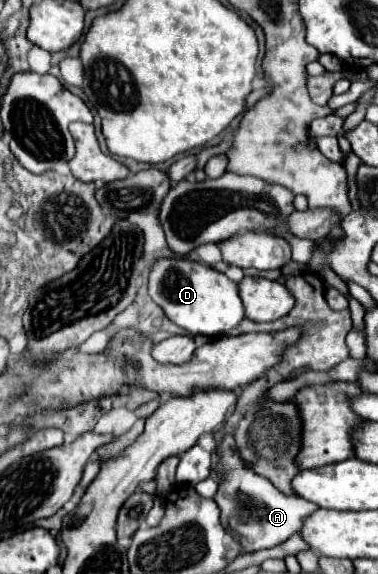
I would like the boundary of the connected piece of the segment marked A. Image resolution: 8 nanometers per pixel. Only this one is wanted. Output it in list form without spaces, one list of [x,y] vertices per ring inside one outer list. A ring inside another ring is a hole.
[[[230,433],[224,437],[224,441],[220,441],[220,449],[216,449],[214,475],[218,481],[214,499],[220,507],[220,521],[222,527],[240,543],[240,555],[272,549],[284,543],[290,535],[300,531],[302,519],[318,509],[318,505],[306,499],[280,493],[266,477],[252,473],[252,469],[248,469],[240,457],[236,457],[236,441],[232,441]]]

